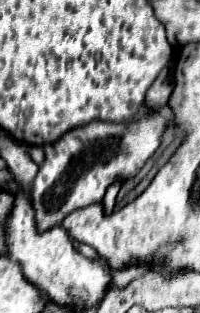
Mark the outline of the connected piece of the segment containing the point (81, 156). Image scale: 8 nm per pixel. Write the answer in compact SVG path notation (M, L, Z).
M140 111L128 123L92 121L84 127L68 131L54 143L48 143L46 159L30 185L38 227L46 229L62 223L70 211L102 201L108 185L116 177L128 179L136 175L146 159L158 149L164 125L166 119L160 115L146 115Z

